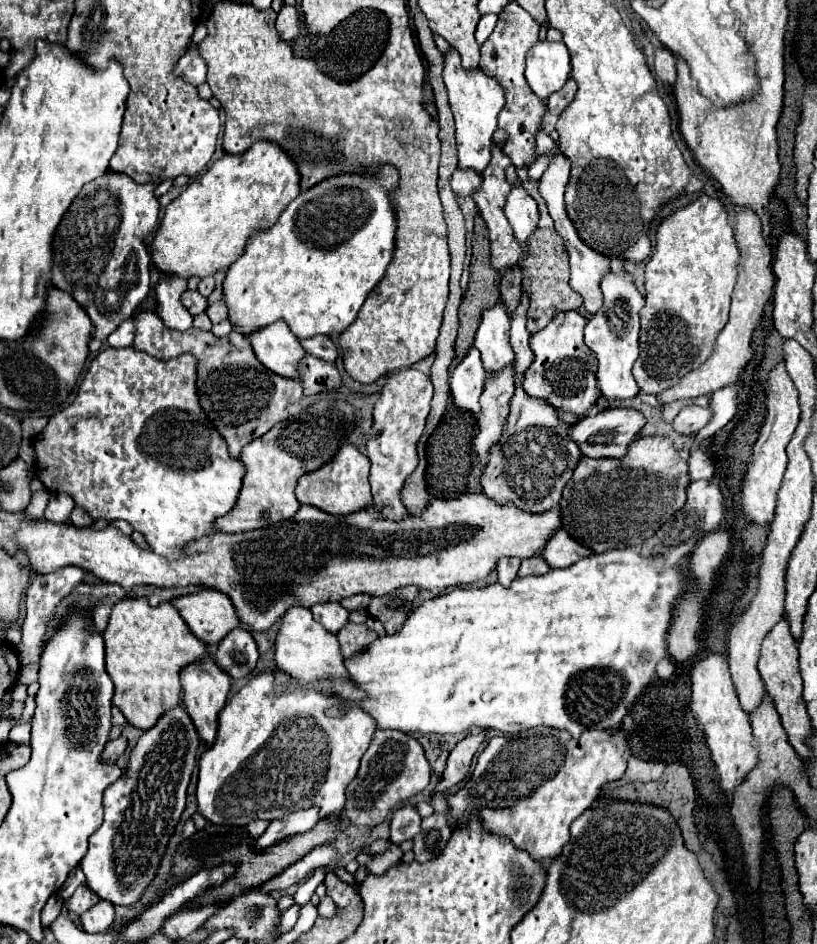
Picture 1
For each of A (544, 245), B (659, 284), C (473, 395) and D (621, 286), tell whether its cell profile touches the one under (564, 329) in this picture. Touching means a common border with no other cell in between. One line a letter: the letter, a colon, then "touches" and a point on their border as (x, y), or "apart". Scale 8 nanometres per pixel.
A: touches (554, 317)
B: apart
C: apart
D: touches (595, 357)

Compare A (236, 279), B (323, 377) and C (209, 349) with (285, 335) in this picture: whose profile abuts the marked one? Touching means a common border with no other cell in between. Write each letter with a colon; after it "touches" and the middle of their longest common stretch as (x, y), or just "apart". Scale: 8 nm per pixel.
A: touches (273, 324)
B: touches (299, 366)
C: touches (265, 366)

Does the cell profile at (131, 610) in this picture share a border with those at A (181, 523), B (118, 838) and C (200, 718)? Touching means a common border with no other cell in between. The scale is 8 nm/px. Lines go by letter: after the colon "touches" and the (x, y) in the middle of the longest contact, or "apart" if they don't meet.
A: apart
B: touches (161, 716)
C: touches (180, 673)

